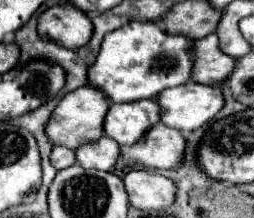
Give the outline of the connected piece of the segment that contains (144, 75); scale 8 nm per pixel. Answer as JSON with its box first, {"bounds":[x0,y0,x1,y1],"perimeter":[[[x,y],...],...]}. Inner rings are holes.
{"bounds":[88,22,192,102],"perimeter":[[[130,22],[110,34],[104,36],[100,52],[94,64],[88,68],[88,84],[102,90],[110,102],[136,102],[142,98],[154,98],[162,90],[186,84],[192,72],[192,56],[190,56],[192,40],[184,36],[168,36],[154,22]]]}

